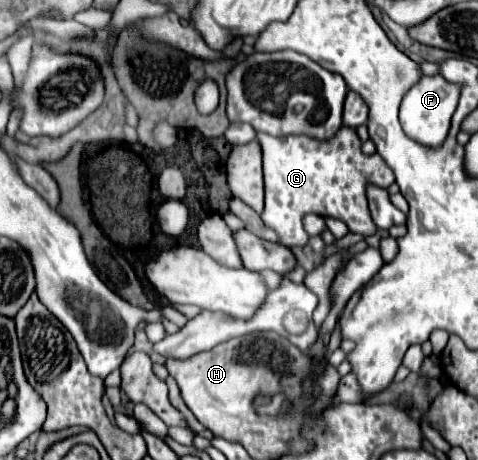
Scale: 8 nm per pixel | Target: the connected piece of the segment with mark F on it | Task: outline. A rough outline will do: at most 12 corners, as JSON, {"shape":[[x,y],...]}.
{"shape":[[423,76],[399,120],[409,138],[443,146],[459,86]]}

